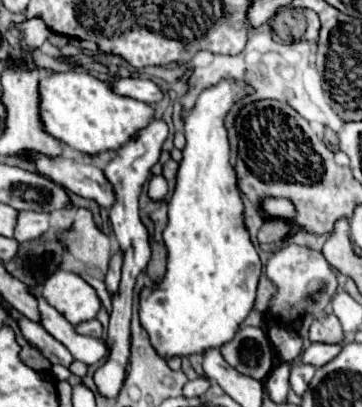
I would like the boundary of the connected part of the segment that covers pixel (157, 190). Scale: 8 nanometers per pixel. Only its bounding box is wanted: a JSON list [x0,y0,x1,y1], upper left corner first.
[149,175,167,201]

